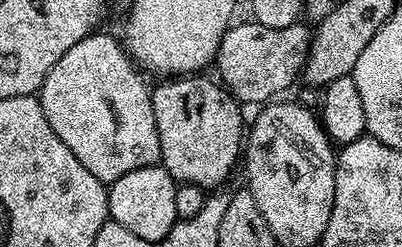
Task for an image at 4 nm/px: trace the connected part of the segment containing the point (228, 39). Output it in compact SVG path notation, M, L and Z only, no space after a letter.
M247 22L229 26L220 42L214 67L220 70L219 82L241 104L264 105L273 97L283 96L280 94L301 78L312 44L312 31L304 28L303 22L286 25L286 29L266 29L261 23Z

